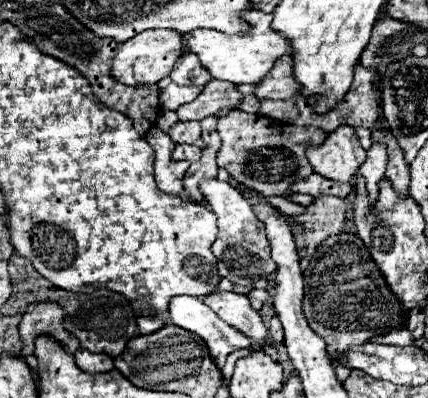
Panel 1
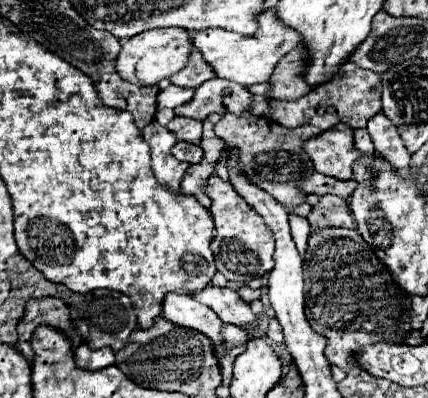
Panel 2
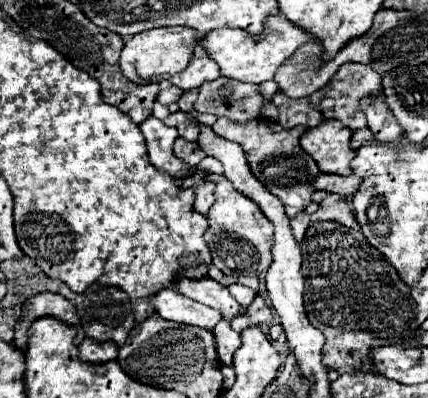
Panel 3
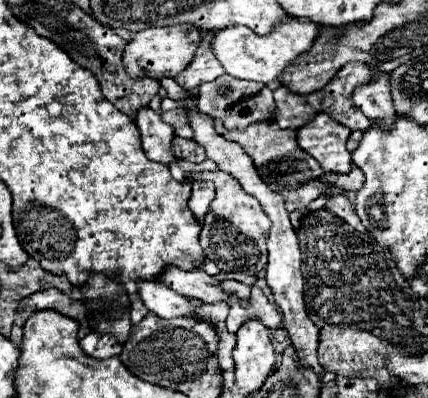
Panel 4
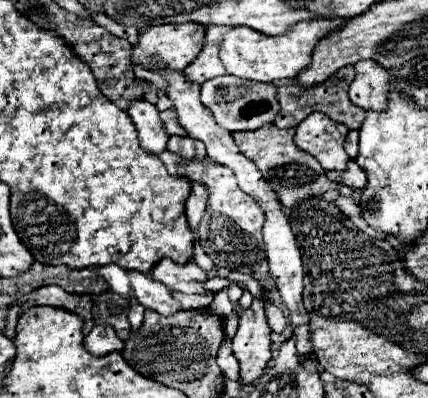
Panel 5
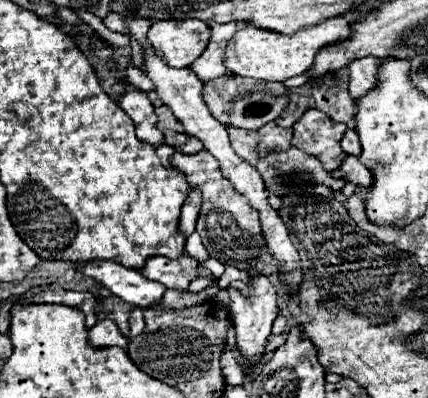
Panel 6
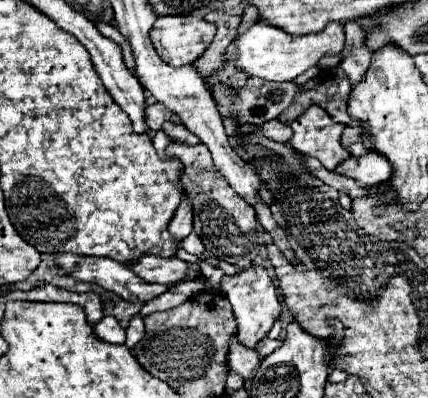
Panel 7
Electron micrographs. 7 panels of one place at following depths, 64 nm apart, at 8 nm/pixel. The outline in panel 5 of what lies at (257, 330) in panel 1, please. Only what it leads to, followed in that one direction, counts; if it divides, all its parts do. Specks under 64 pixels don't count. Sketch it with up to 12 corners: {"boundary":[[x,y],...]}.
{"boundary":[[158,262],[150,278],[172,292],[210,294],[196,262]]}

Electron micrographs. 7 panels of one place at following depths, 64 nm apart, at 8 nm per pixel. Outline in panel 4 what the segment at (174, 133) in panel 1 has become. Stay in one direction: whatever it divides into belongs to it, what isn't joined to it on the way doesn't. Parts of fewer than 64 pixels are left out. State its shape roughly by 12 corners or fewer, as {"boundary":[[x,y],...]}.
{"boundary":[[182,108],[162,114],[162,120],[174,126],[176,136],[192,138],[192,126]]}

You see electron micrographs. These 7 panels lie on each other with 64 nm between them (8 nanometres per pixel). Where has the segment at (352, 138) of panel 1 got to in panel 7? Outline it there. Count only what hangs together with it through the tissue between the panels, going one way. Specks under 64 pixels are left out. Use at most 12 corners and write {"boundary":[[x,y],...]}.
{"boundary":[[320,106],[292,122],[290,146],[334,170],[350,156],[344,124]]}

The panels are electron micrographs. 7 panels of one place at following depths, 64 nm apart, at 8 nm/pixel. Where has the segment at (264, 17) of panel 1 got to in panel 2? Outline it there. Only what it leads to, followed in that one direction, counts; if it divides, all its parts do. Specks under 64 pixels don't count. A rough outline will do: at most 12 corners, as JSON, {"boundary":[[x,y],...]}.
{"boundary":[[262,12],[252,36],[190,32],[218,78],[266,82],[300,34]]}

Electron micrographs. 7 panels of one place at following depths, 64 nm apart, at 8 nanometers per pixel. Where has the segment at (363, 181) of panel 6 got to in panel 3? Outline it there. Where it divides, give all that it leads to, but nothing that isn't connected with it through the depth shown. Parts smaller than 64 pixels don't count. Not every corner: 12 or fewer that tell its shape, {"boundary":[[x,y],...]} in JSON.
{"boundary":[[318,174],[312,188],[352,196],[360,180],[336,174]]}

